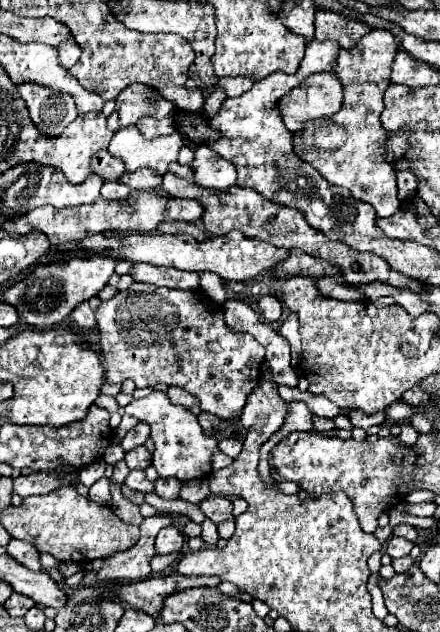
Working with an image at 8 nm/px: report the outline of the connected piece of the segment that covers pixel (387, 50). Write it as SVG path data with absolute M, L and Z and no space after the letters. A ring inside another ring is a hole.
M372 29L356 43L356 47L340 49L332 71L344 87L344 101L340 111L336 113L336 123L328 121L332 117L310 120L314 121L316 147L304 133L296 133L298 157L310 163L328 183L348 189L352 197L372 205L378 217L390 217L402 205L398 201L396 171L384 159L386 131L380 123L380 113L384 109L382 97L386 87L390 85L392 59L396 57L396 51L396 39L386 29ZM306 145L310 145L312 149L306 151Z

